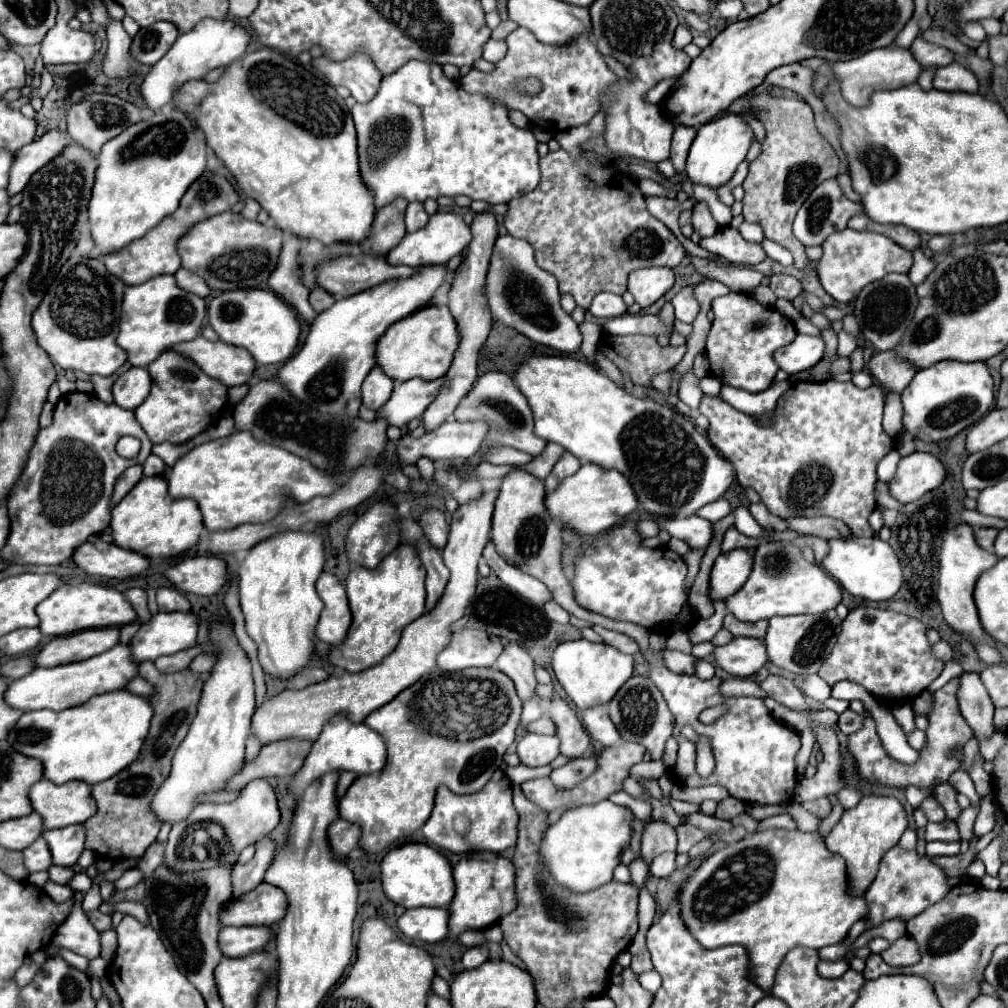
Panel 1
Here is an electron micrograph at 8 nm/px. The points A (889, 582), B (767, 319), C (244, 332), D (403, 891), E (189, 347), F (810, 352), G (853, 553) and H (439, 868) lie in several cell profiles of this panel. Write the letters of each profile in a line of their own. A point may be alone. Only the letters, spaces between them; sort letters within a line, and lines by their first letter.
A G
B
C
D H
E
F

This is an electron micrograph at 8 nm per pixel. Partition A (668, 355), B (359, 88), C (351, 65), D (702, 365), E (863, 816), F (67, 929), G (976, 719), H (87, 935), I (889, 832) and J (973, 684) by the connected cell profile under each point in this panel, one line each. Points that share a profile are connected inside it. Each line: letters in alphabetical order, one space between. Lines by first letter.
A
B C
D
E I
F H
G J

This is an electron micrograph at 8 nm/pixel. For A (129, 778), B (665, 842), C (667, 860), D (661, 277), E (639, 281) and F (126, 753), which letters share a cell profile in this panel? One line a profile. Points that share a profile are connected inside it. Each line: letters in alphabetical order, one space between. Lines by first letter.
A
B
C
D E
F

